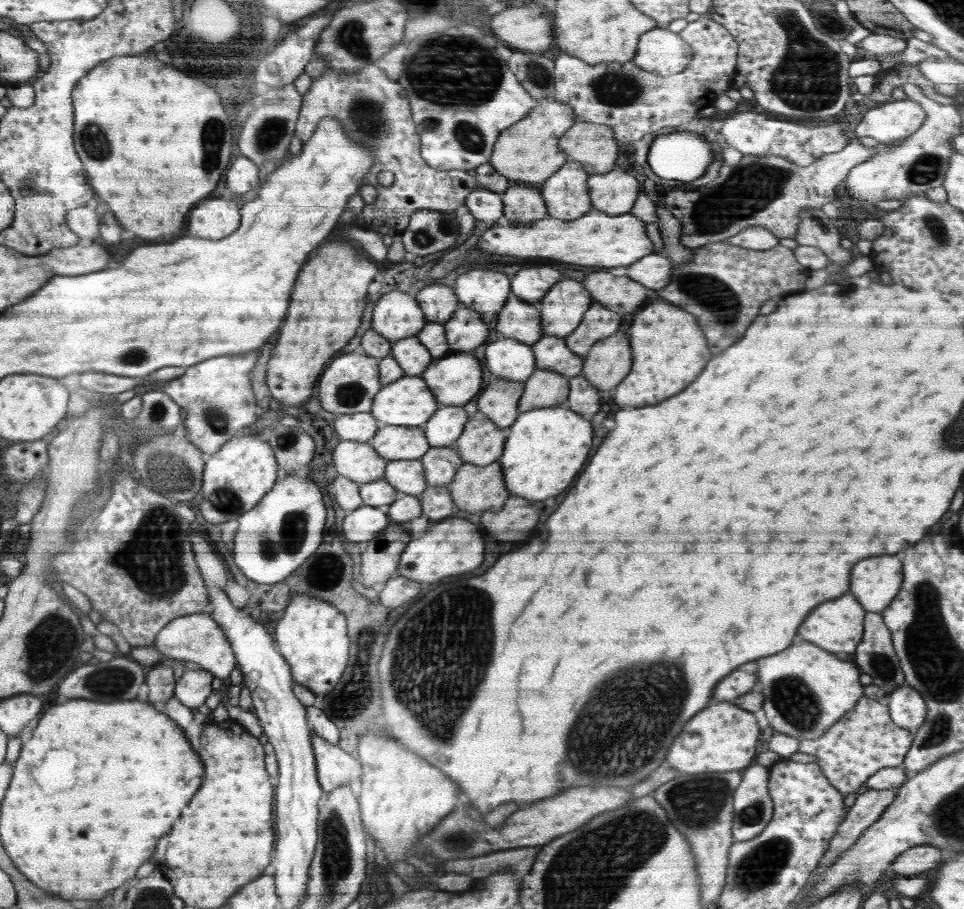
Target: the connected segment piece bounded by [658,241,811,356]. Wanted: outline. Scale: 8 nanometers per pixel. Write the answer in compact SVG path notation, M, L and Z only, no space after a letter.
M720 241L694 249L694 258L681 265L674 265L672 280L666 287L660 289L658 296L664 302L672 302L674 306L680 306L680 308L696 308L688 312L696 316L702 332L706 334L708 348L712 356L716 356L742 338L742 334L758 316L758 310L766 300L774 299L774 296L776 298L786 296L788 292L801 292L805 289L804 282L808 280L810 273L811 270L796 260L793 250L780 244L770 250L752 250Z

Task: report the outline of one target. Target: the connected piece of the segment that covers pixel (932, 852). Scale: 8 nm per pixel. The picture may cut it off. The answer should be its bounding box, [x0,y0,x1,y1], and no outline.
[890,845,942,877]

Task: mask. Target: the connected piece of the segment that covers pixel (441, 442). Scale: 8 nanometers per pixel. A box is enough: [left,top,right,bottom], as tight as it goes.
[422,406,468,448]

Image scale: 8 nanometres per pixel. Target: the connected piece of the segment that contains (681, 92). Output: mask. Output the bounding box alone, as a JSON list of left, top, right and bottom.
[550,14,738,146]

